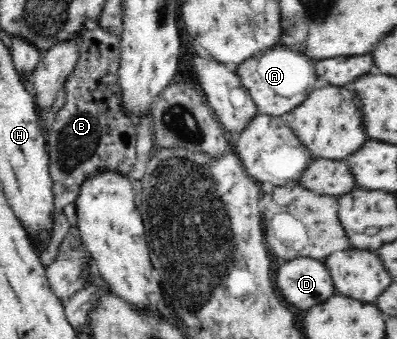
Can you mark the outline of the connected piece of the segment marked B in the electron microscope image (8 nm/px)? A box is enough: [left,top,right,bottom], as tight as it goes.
[47,24,138,214]

